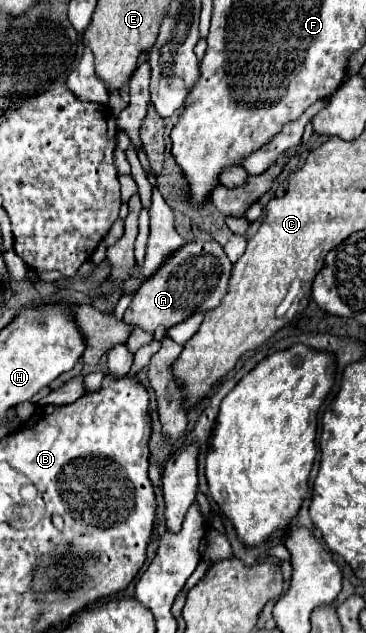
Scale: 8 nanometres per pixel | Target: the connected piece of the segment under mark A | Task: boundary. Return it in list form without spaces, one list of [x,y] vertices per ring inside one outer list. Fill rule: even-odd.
[[[188,241],[182,245],[164,265],[148,277],[136,291],[132,305],[124,313],[124,323],[154,333],[158,327],[170,329],[194,313],[206,313],[220,305],[230,281],[232,263],[224,253],[224,247],[216,241]]]

